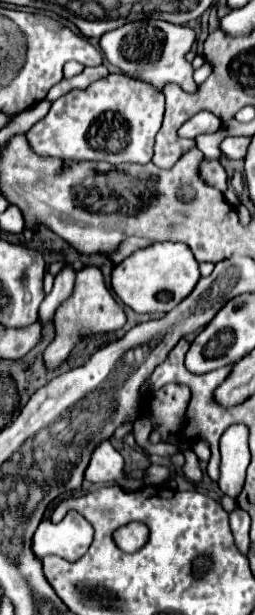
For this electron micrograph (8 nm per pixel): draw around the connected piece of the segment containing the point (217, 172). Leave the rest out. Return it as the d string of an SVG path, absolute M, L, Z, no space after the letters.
M204 160L202 166L200 166L200 172L202 172L202 178L204 178L206 184L218 188L220 192L226 192L226 188L228 188L228 176L226 176L226 172L220 166L218 160L216 162L206 162Z

